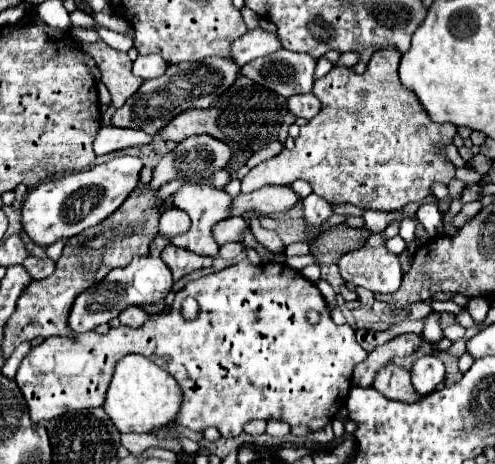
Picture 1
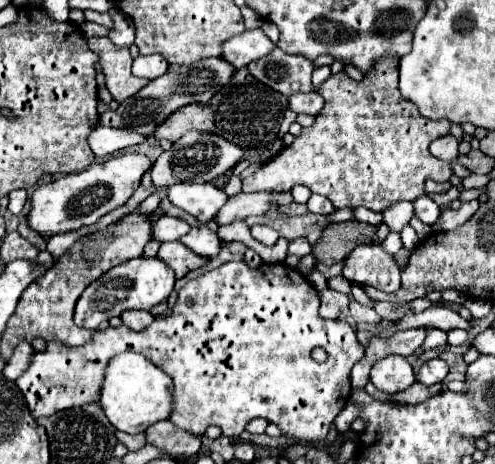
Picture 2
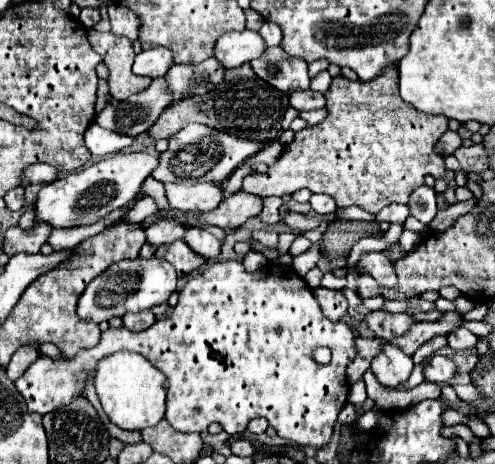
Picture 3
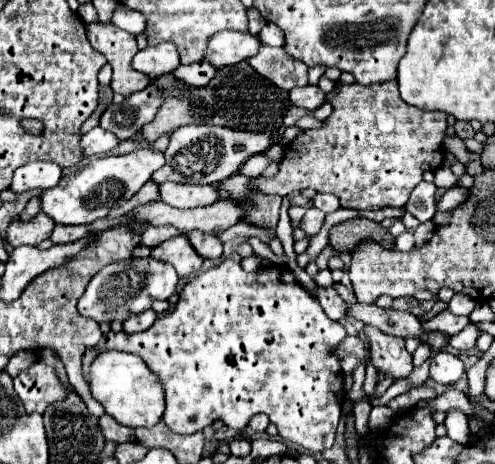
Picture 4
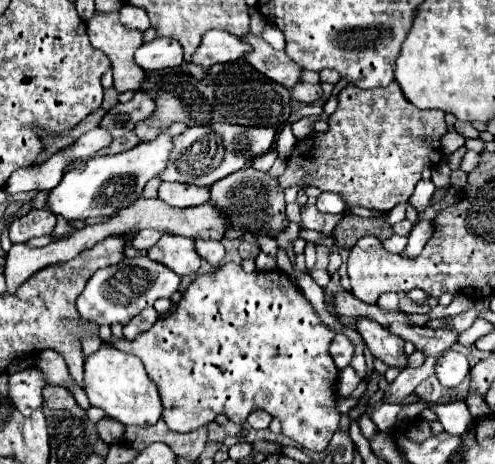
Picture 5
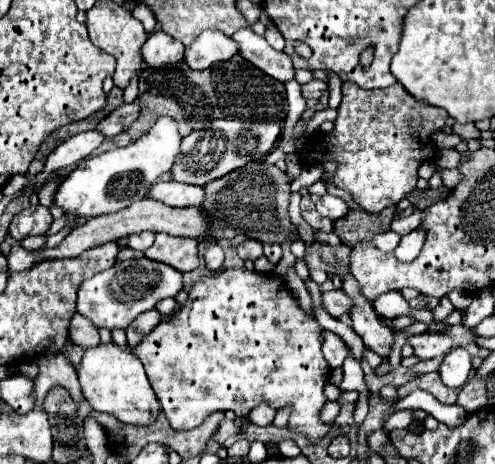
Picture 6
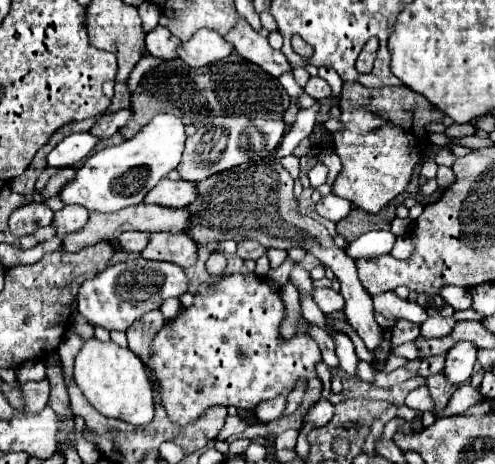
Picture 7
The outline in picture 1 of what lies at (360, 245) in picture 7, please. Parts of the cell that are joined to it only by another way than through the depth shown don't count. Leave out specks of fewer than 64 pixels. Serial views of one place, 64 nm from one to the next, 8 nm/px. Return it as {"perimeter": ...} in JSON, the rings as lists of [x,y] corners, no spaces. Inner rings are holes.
{"perimeter":[[[408,218],[408,220],[402,222],[402,226],[400,226],[400,236],[402,236],[402,240],[404,240],[406,244],[414,242],[414,228],[416,228],[416,220],[414,220],[414,218]]]}

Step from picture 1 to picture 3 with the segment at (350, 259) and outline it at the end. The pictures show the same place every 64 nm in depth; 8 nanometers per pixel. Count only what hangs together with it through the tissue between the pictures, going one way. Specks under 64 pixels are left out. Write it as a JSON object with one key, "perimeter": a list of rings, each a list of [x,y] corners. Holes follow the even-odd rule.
{"perimeter":[[[382,252],[362,254],[358,266],[364,268],[366,272],[370,272],[378,280],[380,286],[386,286],[386,288],[394,288],[396,286],[396,274],[394,274],[392,262]]]}

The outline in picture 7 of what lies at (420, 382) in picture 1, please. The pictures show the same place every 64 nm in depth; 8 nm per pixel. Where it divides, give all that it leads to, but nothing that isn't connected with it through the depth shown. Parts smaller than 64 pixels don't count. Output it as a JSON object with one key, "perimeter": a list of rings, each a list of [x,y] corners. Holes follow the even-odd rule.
{"perimeter":[[[460,340],[448,350],[446,356],[446,366],[444,366],[444,376],[452,384],[464,384],[470,380],[474,362],[476,362],[476,352],[478,348],[470,340]]]}

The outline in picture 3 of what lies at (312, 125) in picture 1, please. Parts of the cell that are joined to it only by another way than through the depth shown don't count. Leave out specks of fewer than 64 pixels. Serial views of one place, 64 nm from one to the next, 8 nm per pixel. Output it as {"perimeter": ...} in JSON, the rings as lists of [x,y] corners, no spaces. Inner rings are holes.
{"perimeter":[[[388,68],[378,78],[370,82],[350,82],[342,76],[332,80],[326,96],[328,116],[324,122],[316,126],[308,126],[296,132],[294,142],[288,144],[282,156],[270,166],[268,174],[252,174],[242,182],[242,190],[256,196],[284,196],[294,194],[300,188],[308,188],[316,194],[330,194],[338,208],[360,206],[366,212],[380,212],[390,204],[406,204],[408,196],[414,188],[424,184],[424,176],[432,174],[434,178],[442,178],[446,168],[454,172],[462,168],[454,155],[445,159],[436,152],[436,142],[448,130],[446,116],[432,116],[416,110],[406,104],[398,94],[398,70]]]}

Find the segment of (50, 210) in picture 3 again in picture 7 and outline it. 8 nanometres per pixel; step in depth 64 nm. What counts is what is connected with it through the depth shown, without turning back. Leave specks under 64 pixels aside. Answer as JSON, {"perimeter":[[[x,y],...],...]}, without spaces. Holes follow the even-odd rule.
{"perimeter":[[[172,114],[154,116],[134,138],[118,146],[108,146],[92,154],[78,170],[76,178],[68,182],[60,198],[64,204],[80,204],[90,212],[114,212],[126,206],[140,204],[152,186],[168,176],[180,164],[184,152],[186,132],[184,122]]]}

